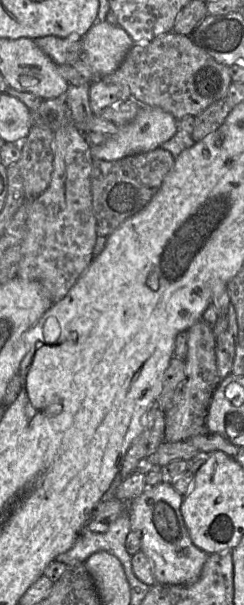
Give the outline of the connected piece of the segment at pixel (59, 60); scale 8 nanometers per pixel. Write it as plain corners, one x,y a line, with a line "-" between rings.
49,35
33,40
58,66
82,58
82,37
79,35
71,35
66,38

